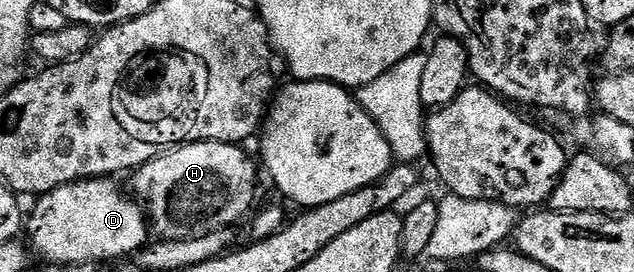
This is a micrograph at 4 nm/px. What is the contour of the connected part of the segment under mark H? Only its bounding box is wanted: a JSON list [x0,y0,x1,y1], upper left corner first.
[132,142,257,242]

